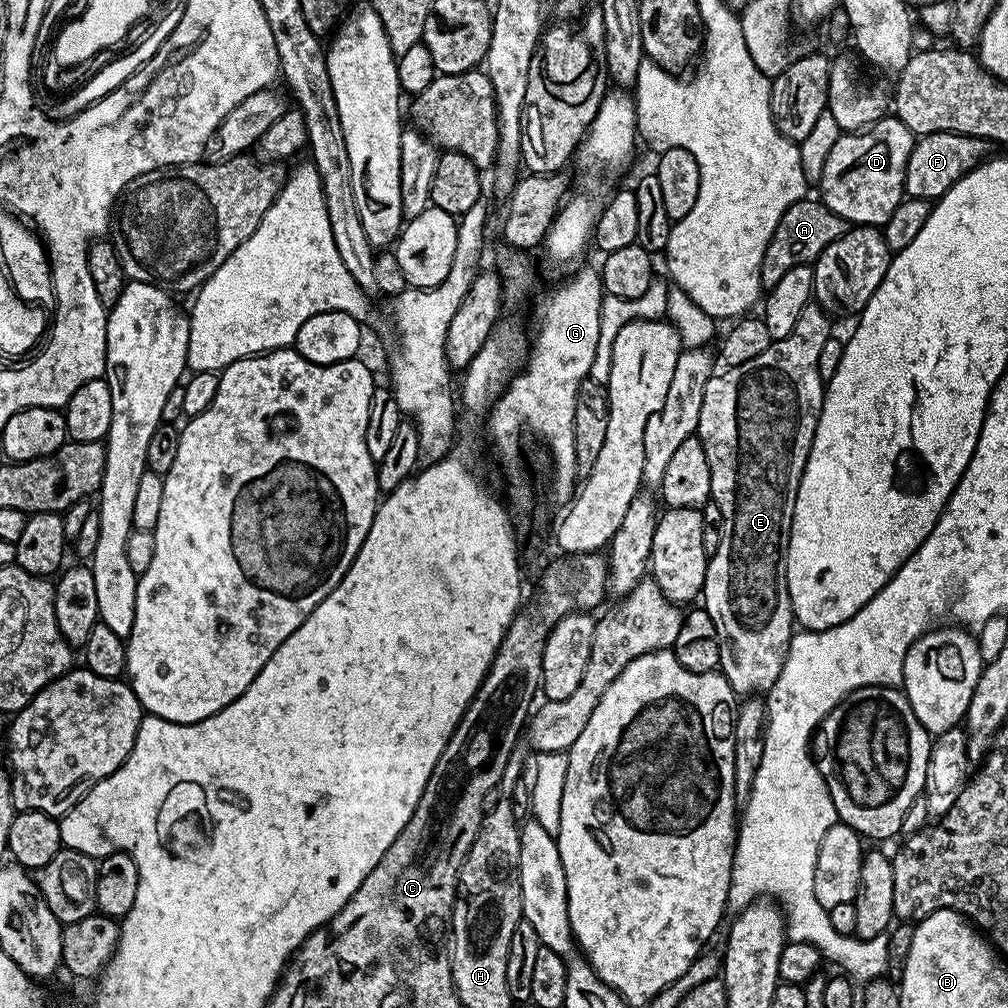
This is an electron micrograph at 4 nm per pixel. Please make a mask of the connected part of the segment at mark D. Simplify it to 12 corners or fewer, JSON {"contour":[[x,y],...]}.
{"contour":[[892,114],[842,134],[819,199],[883,226],[906,199],[912,132]]}

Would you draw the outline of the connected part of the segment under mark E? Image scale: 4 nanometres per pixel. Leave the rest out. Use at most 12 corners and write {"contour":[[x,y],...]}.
{"contour":[[829,313],[706,382],[696,435],[722,510],[702,607],[740,698],[794,635],[794,498]]}

